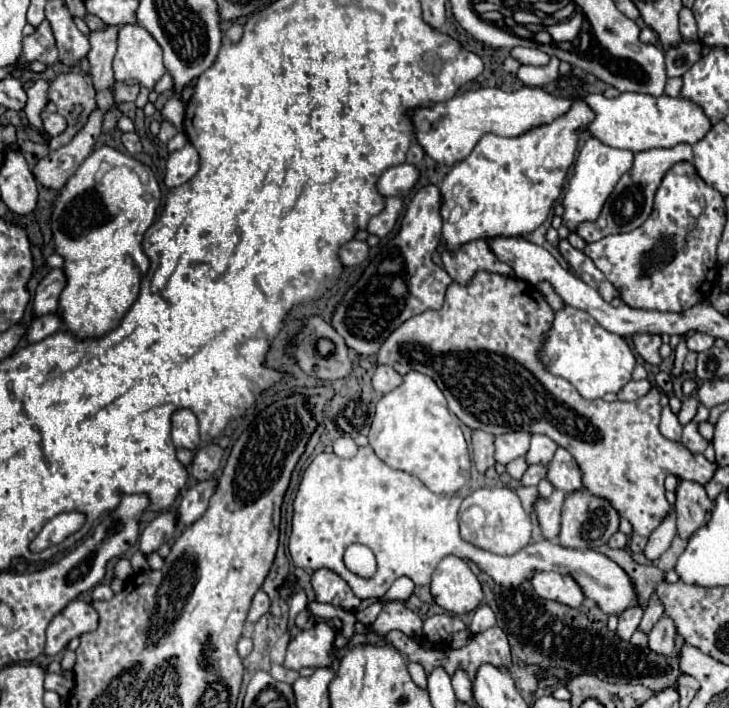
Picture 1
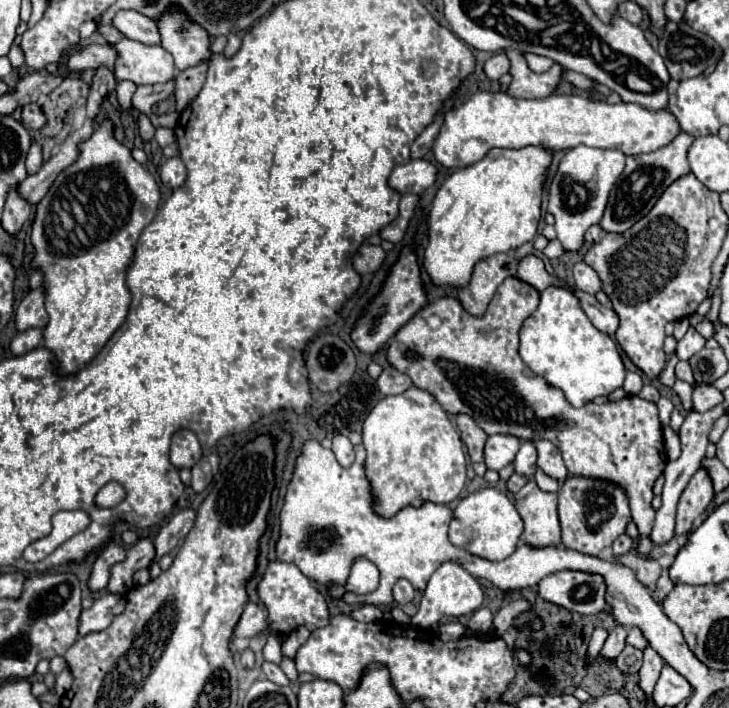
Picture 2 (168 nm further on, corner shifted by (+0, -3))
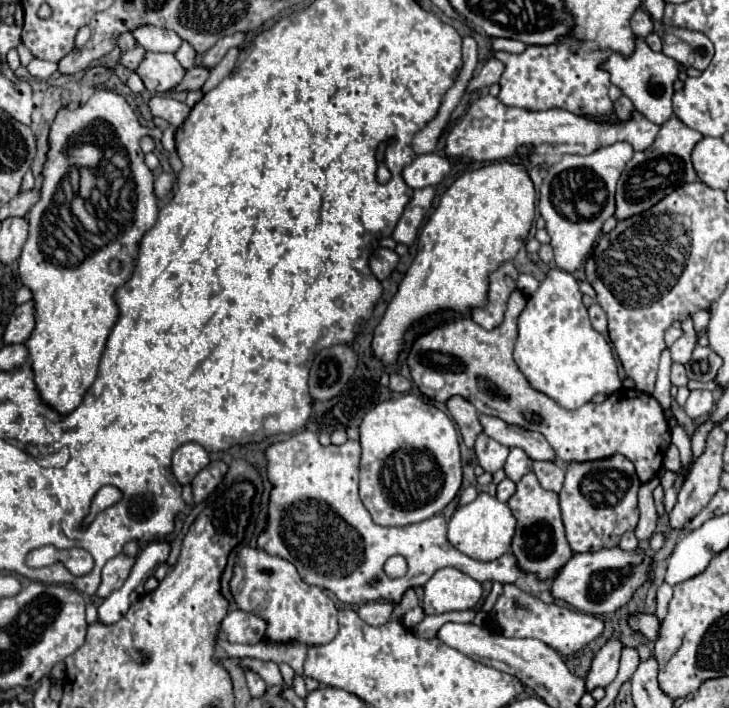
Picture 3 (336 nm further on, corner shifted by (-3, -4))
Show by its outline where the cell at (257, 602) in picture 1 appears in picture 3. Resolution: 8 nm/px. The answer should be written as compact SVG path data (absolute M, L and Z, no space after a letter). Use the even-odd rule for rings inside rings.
M232 610L222 620L222 632L226 632L228 642L258 644L266 640L266 622L252 612Z

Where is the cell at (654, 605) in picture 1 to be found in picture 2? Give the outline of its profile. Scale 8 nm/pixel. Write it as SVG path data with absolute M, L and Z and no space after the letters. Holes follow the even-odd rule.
M631 627L631 629L627 629L627 645L633 645L633 647L637 647L637 649L643 651L647 647L647 639L641 635L639 629Z

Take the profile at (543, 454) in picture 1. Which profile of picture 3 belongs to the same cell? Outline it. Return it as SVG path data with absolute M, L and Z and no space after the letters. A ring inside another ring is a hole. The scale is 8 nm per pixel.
M512 448L510 456L508 456L506 464L504 464L504 472L506 472L506 476L510 480L518 482L522 476L526 476L528 472L532 472L532 464L534 462L530 460L530 456L522 448Z

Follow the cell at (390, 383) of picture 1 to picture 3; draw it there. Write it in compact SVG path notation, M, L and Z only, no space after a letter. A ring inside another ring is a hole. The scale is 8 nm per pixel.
M390 374L390 386L388 386L392 392L398 392L398 394L404 394L404 392L410 392L412 384L410 380L406 380L404 376L400 374Z

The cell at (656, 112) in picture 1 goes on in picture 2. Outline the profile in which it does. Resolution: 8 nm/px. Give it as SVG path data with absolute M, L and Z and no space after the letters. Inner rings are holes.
M479 91L459 107L445 113L433 153L439 165L459 169L481 161L491 149L523 149L539 145L549 151L573 149L577 145L597 149L619 149L625 155L649 153L665 147L679 133L675 117L663 111L647 111L635 103L609 105L581 95L551 95L547 99L515 99L507 93Z

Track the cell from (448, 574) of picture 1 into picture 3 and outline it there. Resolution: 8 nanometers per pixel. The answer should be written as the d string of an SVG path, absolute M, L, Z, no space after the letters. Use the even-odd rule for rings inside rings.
M440 568L424 586L424 614L472 610L482 598L482 586L458 568Z

